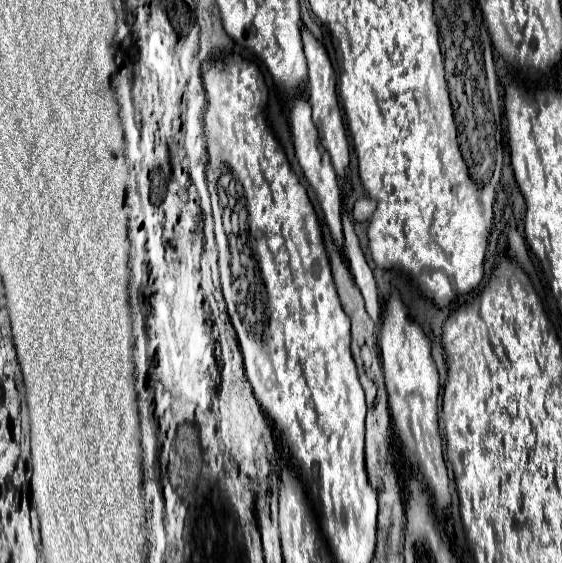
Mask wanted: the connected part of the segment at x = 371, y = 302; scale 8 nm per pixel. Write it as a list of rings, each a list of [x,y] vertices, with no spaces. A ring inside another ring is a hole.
[[[343,214],[343,236],[345,236],[343,252],[345,252],[345,258],[347,258],[349,270],[353,274],[353,280],[357,284],[357,288],[361,290],[361,294],[365,298],[367,314],[371,316],[373,322],[377,322],[379,314],[381,314],[381,304],[379,304],[379,294],[377,294],[375,278],[373,278],[373,272],[371,272],[369,264],[365,262],[365,256],[361,252],[359,240],[357,240],[357,234],[355,234],[353,224],[347,218],[347,214]]]

